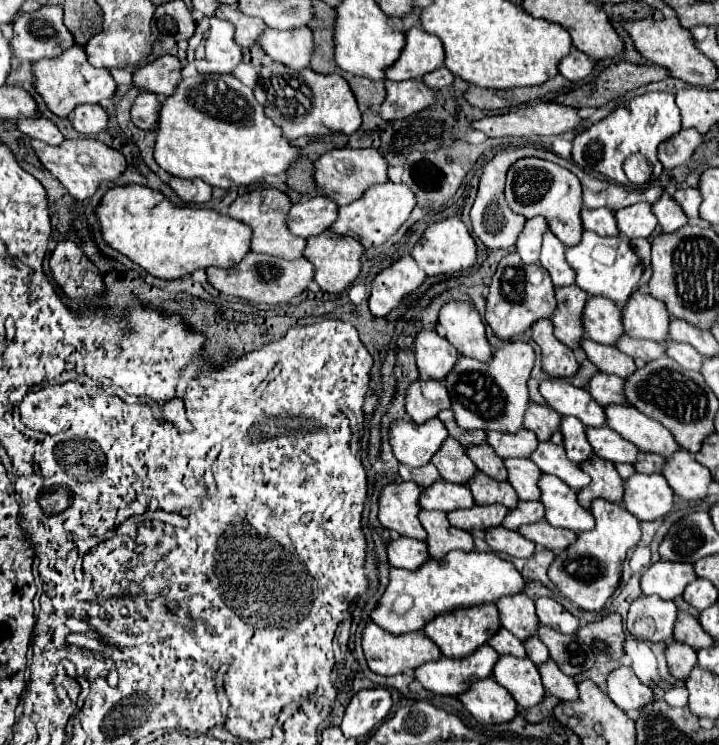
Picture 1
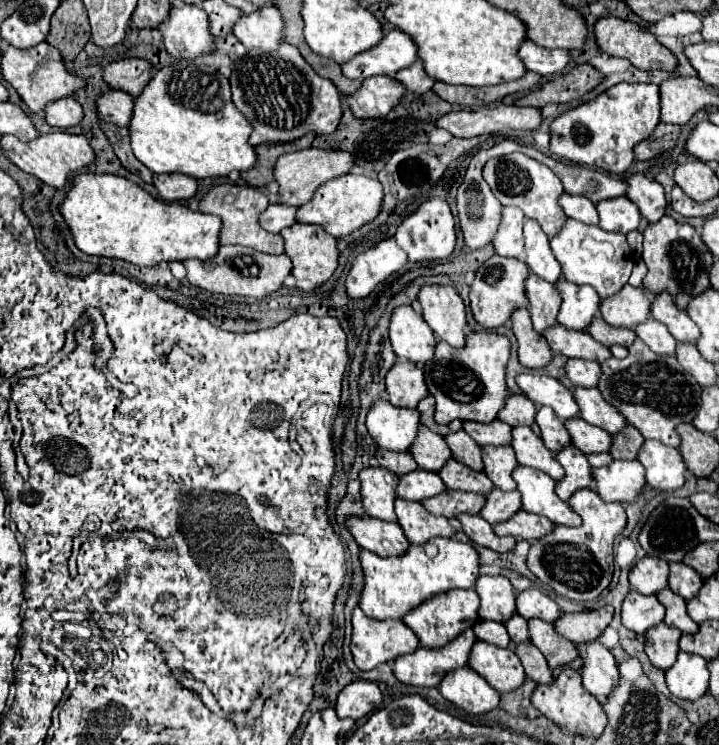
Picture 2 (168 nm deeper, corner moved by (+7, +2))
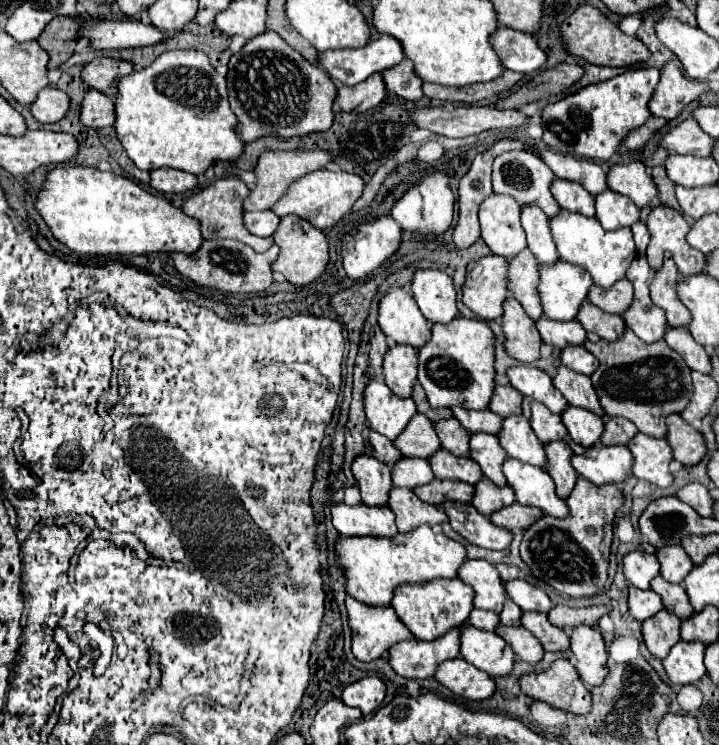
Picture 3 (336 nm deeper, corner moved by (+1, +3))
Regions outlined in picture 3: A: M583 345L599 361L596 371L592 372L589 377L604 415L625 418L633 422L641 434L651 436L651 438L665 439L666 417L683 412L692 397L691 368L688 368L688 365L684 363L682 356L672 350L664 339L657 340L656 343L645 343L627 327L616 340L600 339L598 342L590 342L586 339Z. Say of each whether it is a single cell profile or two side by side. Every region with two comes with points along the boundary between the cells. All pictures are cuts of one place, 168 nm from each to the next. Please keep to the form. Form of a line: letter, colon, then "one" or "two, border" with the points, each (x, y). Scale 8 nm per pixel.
A: one

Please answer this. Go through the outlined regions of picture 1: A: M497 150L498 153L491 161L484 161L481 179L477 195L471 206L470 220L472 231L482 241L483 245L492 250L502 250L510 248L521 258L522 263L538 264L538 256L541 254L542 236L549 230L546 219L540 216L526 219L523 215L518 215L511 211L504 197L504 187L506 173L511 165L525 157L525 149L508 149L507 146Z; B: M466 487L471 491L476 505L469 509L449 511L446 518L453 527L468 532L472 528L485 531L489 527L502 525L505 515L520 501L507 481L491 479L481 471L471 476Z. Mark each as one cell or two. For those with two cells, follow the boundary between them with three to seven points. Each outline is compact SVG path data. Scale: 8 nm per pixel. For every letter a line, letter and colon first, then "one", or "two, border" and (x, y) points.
A: two, border (526, 219), (516, 236), (512, 249)
B: two, border (476, 504), (498, 502), (510, 509)

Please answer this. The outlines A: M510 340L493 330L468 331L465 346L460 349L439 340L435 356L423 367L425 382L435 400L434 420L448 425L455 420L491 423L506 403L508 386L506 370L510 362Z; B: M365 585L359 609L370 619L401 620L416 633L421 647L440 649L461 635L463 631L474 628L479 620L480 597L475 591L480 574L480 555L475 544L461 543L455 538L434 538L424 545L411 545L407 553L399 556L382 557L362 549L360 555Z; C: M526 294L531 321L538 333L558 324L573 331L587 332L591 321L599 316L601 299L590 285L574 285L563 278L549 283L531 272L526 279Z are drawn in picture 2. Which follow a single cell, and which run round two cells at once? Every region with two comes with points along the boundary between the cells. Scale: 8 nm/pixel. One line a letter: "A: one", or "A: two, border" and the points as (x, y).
A: one
B: two, border (474, 588), (456, 588), (432, 596), (400, 619)
C: two, border (555, 283), (561, 297), (557, 313), (557, 321), (559, 323)

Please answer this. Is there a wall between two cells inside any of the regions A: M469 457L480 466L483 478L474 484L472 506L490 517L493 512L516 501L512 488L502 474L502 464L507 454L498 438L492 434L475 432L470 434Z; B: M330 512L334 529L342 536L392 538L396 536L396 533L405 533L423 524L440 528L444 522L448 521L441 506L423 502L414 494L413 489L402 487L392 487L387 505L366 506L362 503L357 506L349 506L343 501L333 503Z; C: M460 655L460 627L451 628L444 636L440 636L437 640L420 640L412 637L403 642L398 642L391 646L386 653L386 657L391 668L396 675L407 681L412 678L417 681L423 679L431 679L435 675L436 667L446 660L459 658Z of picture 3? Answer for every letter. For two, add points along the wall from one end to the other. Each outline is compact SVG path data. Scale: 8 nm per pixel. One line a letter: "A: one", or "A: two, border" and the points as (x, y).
A: two, border (483, 477), (487, 477), (497, 485), (507, 485)
B: two, border (386, 505), (394, 516), (395, 528), (398, 532)
C: one

